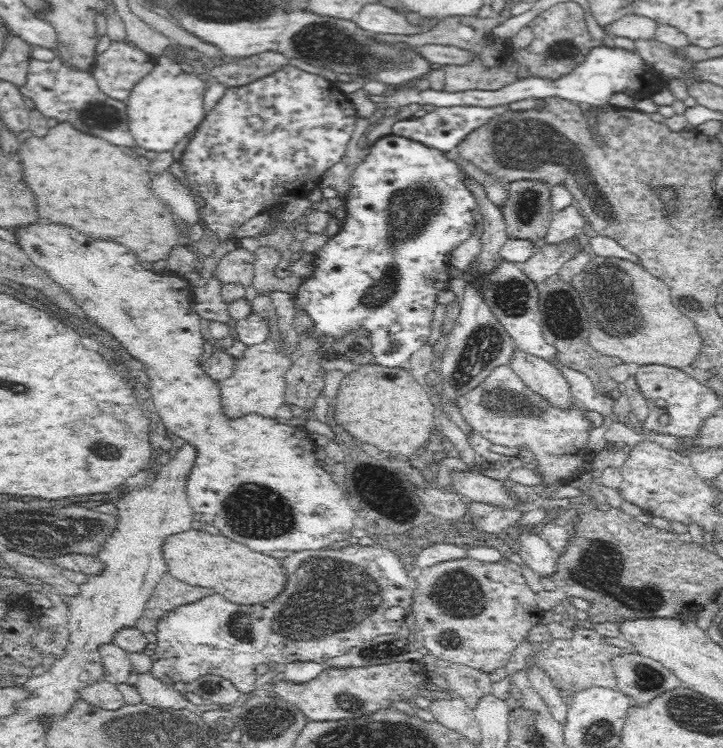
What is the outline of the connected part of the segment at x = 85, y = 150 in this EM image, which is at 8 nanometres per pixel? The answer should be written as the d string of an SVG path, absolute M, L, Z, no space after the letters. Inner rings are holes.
M58 124L56 128L48 130L46 138L30 138L20 148L20 158L24 176L30 178L26 182L38 196L38 214L50 222L56 222L56 226L70 226L84 236L100 240L120 240L122 246L128 246L138 263L167 260L174 246L178 244L177 238L181 229L170 218L172 213L169 207L156 200L156 196L148 190L146 172L122 148L110 146L108 142L98 138L84 136L72 130L68 124Z

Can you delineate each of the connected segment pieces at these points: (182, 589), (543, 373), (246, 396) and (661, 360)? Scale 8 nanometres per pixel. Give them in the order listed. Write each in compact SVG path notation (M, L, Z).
M168 573L164 574L156 583L152 596L145 604L143 616L135 628L142 633L155 633L157 623L171 611L183 605L193 604L211 594L209 588L192 586L175 579Z
M518 350L513 353L513 357L508 365L534 394L537 394L546 402L548 407L552 407L556 409L556 411L570 411L574 408L575 403L571 392L569 391L568 383L563 377L565 372L562 368L557 369L555 366L552 366L549 362L546 362L541 358L536 358L535 356Z
M258 295L249 302L249 312L259 316L267 328L267 337L255 345L247 346L240 356L233 360L233 371L228 378L218 381L221 390L221 404L227 415L241 415L247 412L274 417L284 402L286 373L292 366L292 356L288 352L290 344L280 332L280 315L276 312L269 295Z
M594 256L584 272L573 276L571 281L580 291L582 302L590 315L591 327L588 338L589 344L596 351L638 365L662 365L681 369L683 366L698 363L704 348L704 337L698 333L693 320L674 306L673 297L663 281L652 276L643 267L616 258Z

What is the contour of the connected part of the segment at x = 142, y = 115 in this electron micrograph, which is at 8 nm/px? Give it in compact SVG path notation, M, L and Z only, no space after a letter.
M165 56L152 58L153 65L146 78L142 78L130 98L126 100L130 114L130 130L138 146L154 152L171 152L180 140L184 140L204 118L204 86L202 82L190 74L184 74Z

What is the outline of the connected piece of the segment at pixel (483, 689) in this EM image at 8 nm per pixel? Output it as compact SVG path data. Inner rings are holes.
M440 660L437 662L437 673L448 682L449 689L456 692L469 709L475 709L478 702L491 694L488 674L458 664Z

